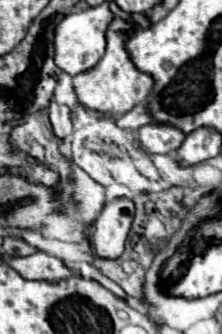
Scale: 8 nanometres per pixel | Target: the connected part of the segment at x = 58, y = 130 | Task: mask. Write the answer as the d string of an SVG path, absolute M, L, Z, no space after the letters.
M51 100L49 114L51 114L51 124L53 124L53 130L55 130L55 136L57 138L67 138L73 132L73 128L71 128L71 110L67 106L55 104Z

